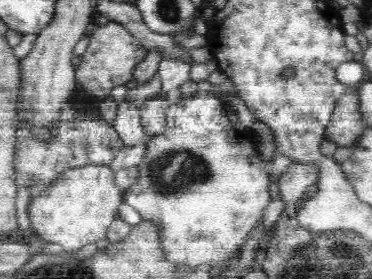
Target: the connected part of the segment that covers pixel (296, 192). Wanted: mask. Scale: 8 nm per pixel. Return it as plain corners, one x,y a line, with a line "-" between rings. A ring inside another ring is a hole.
291,163
278,180
279,194
285,205
300,203
308,187
315,185
317,175
313,163

